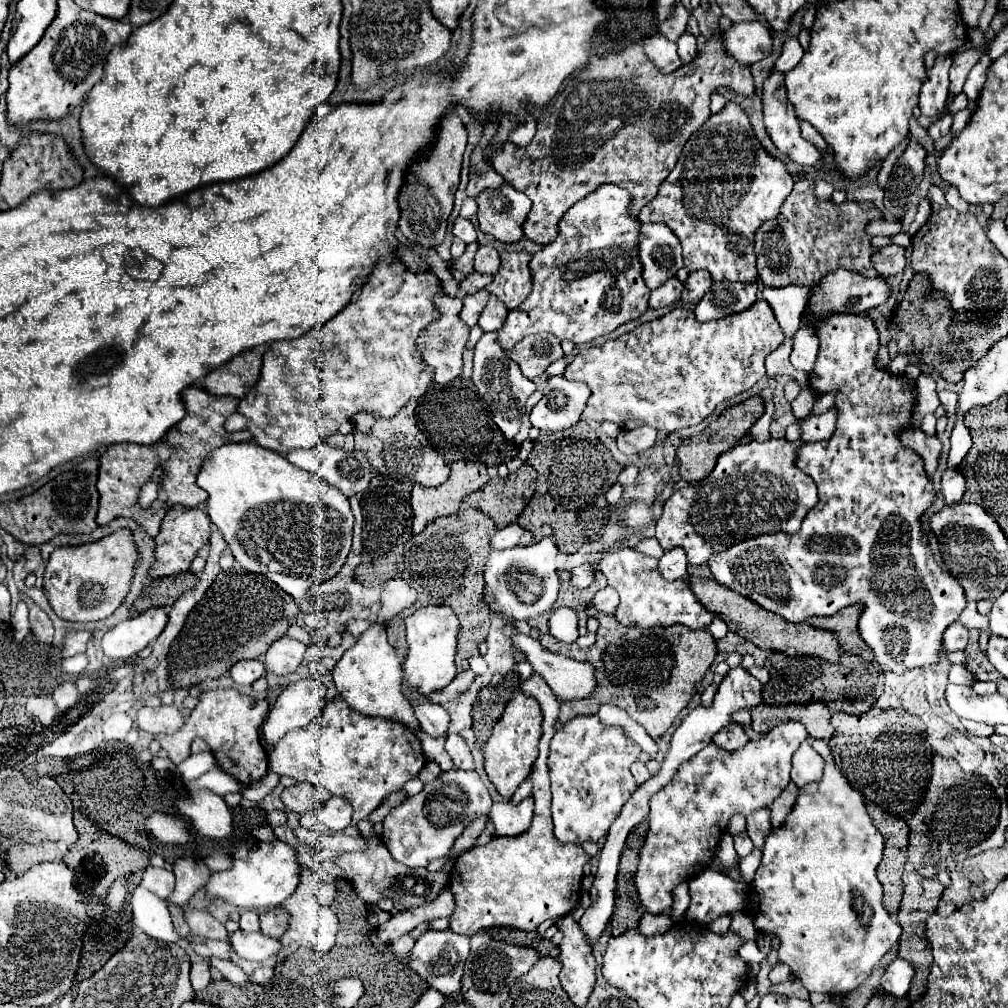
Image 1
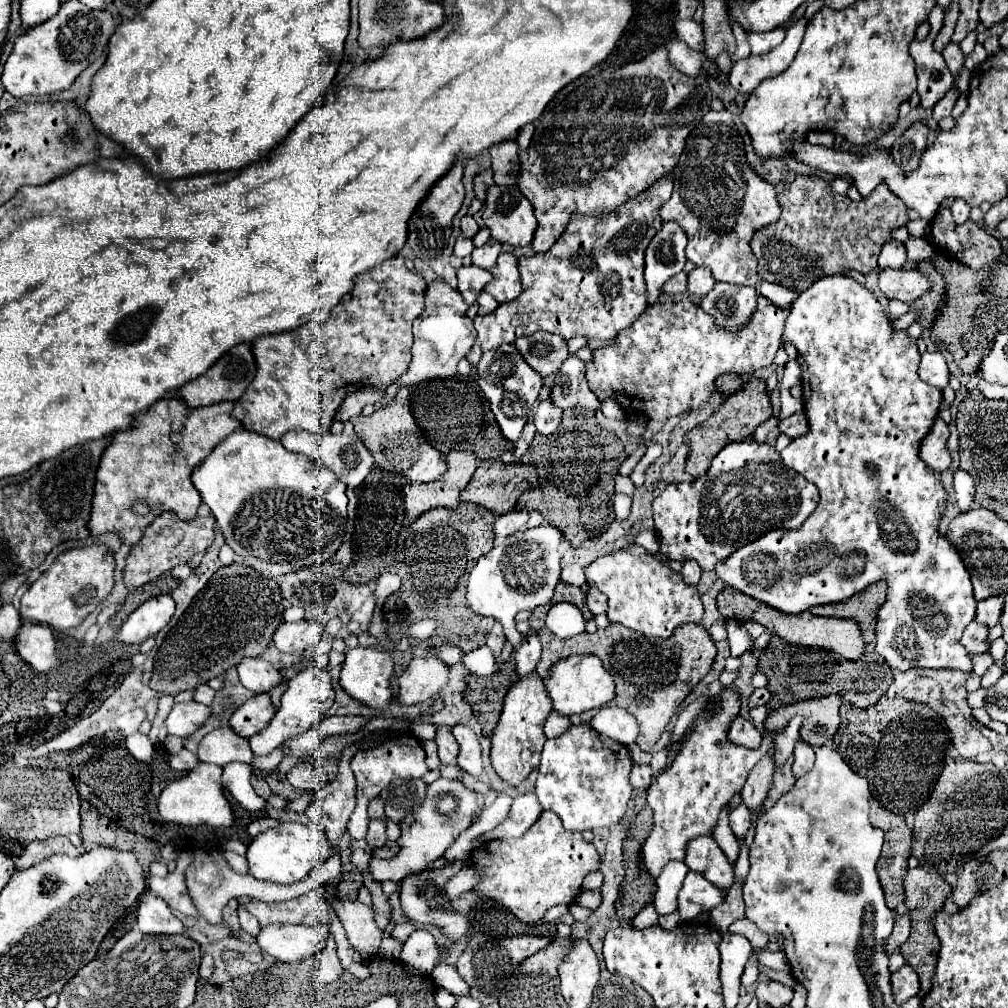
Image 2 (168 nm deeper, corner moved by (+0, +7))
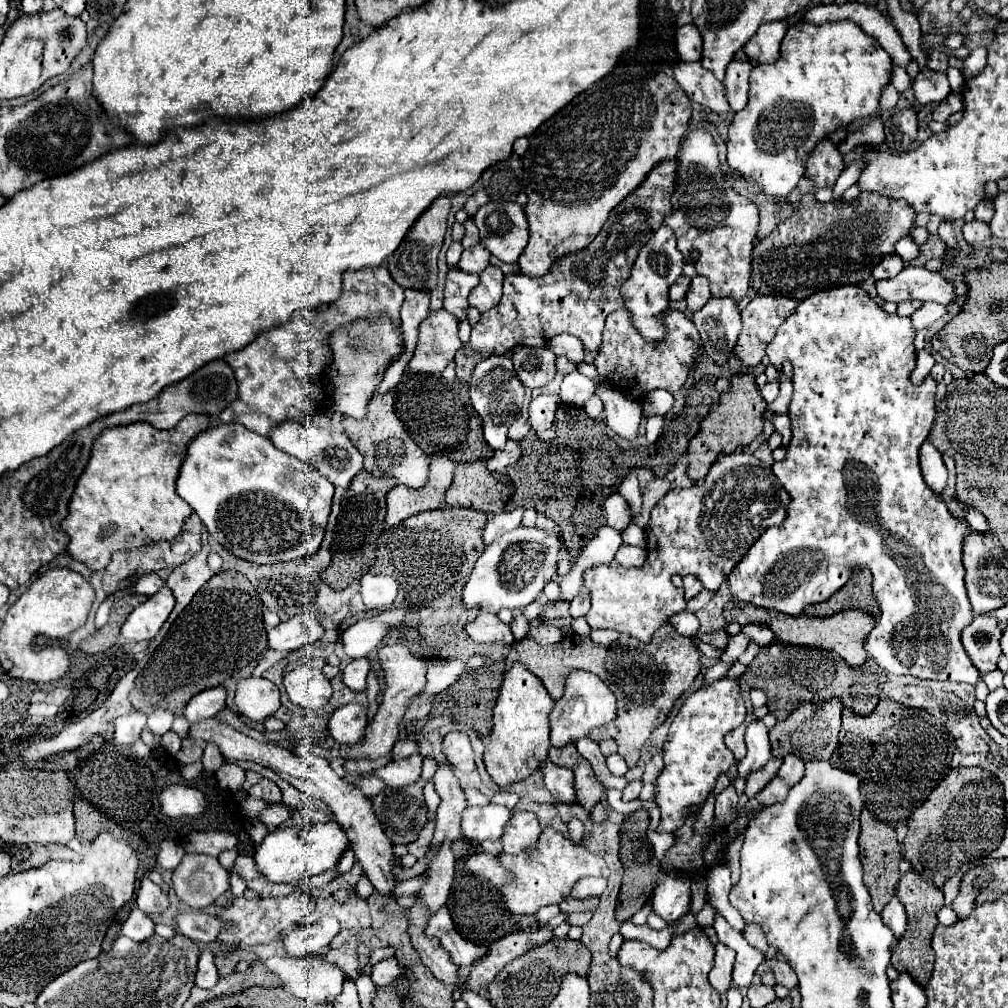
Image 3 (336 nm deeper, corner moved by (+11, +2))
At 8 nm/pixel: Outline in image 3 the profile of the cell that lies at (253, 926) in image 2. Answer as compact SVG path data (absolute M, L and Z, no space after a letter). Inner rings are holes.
M185 911L181 915L175 917L177 919L177 931L183 933L185 937L189 939L197 939L197 941L213 941L223 929L229 927L229 923L217 919L217 917L211 917L203 911Z

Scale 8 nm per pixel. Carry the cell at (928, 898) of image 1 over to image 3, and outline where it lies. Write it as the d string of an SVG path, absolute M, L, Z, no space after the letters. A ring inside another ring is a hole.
M909 871L909 873L901 875L901 879L899 879L897 899L905 905L905 911L907 911L907 933L895 945L891 965L899 973L909 973L917 983L921 983L921 987L925 987L931 977L933 961L935 961L935 953L931 947L931 935L937 925L937 909L943 907L943 891L939 887L935 887L933 883L921 879L915 871Z

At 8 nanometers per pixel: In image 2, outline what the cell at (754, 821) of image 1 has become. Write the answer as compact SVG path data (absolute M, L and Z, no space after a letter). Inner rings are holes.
M772 750L752 768L752 774L748 774L748 782L742 788L742 800L748 806L750 812L760 816L760 806L766 798L770 780L774 774L774 762L772 762Z

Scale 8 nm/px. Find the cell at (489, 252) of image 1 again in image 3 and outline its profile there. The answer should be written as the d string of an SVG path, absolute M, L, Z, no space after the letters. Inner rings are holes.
M477 243L477 245L463 251L461 261L459 261L459 269L463 269L465 273L477 273L479 275L489 265L489 257L491 257L491 253L485 251L485 247L481 247Z

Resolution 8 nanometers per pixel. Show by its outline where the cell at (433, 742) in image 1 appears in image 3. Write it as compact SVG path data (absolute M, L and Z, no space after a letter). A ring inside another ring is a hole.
M515 809L509 823L505 825L505 831L501 837L503 851L517 855L529 847L535 847L539 833L541 833L541 825L539 825L535 813Z

